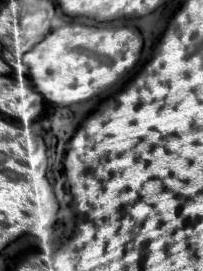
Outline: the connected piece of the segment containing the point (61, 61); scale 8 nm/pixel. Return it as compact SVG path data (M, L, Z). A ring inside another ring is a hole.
M67 23L51 31L35 49L23 55L31 81L45 101L53 105L73 105L87 101L113 87L139 61L143 47L141 33L135 27L105 27Z

